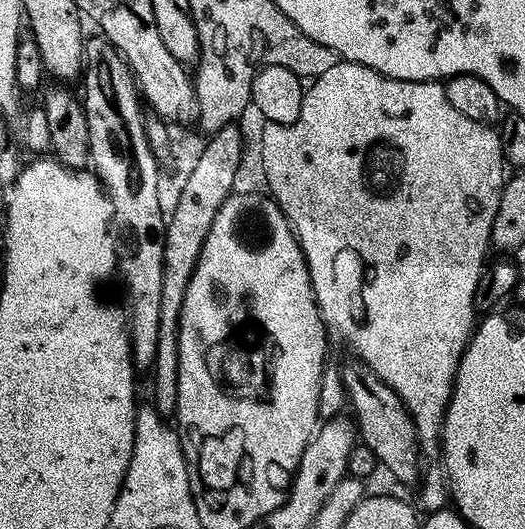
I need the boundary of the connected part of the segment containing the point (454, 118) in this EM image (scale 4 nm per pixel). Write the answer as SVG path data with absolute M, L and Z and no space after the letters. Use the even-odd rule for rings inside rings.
M341 61L337 65L333 65L333 69L329 69L325 73L321 73L303 92L303 104L301 105L301 113L297 117L297 121L292 123L269 123L264 122L263 126L263 171L267 174L267 187L272 199L278 203L279 208L285 213L285 217L291 222L291 227L295 230L295 238L299 240L299 248L303 250L303 260L307 262L307 272L311 275L311 285L315 294L315 303L319 307L319 316L323 318L323 322L328 332L340 335L353 350L356 351L358 358L368 367L373 374L378 376L383 383L389 385L401 397L403 404L406 405L407 411L410 412L412 423L415 426L416 438L419 440L420 448L423 450L424 456L427 458L440 456L442 450L442 430L443 417L447 411L448 401L451 399L451 390L455 384L456 369L459 368L459 362L463 356L463 351L467 348L467 340L471 338L473 330L473 319L471 323L471 314L475 311L477 300L475 298L475 290L479 284L479 278L483 276L485 264L488 262L487 251L491 247L491 230L493 229L493 217L497 217L497 205L499 198L503 192L505 182L505 174L503 175L503 167L505 168L505 160L503 157L503 147L499 143L498 130L492 129L490 126L473 121L469 117L465 117L461 113L457 113L457 109L453 109L453 105L449 105L449 101L445 97L445 89L443 83L439 81L401 81L400 79L390 79L381 73L377 73L373 69L369 69L360 63L349 63Z

